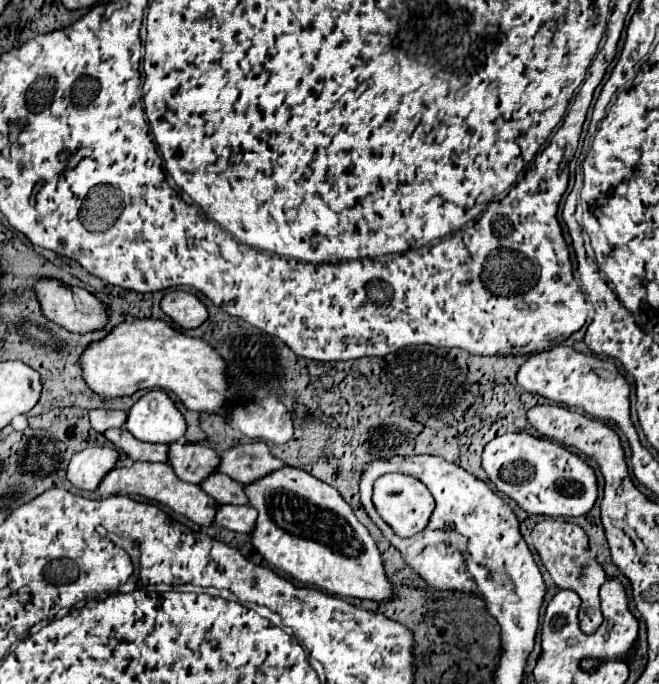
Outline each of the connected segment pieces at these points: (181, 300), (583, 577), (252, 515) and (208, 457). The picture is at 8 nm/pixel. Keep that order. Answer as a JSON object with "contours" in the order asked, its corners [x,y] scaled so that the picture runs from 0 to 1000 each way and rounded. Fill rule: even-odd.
{"contours":[[[[261,424],[246,436],[243,447],[276,480],[300,480],[316,468],[313,447],[291,427]]],[[[825,760],[810,769],[807,792],[842,855],[850,861],[871,863],[883,874],[883,889],[895,892],[895,909],[901,909],[901,906],[914,909],[907,863],[910,863],[914,851],[920,848],[920,839],[917,839],[914,827],[895,813],[889,778],[880,769],[856,763],[856,760]],[[901,895],[904,895],[904,904],[901,904]]],[[[331,740],[328,749],[328,760],[325,766],[343,772],[343,775],[355,775],[355,778],[367,778],[367,781],[379,781],[385,775],[385,763],[388,763],[388,746],[382,740]]],[[[261,646],[258,675],[270,699],[288,708],[303,708],[334,681],[334,664],[313,649],[279,649]]]]}

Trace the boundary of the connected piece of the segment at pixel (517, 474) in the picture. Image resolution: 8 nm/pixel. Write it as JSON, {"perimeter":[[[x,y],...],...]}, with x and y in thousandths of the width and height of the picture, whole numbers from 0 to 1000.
{"perimeter":[[[798,632],[750,640],[731,664],[731,681],[759,719],[774,725],[801,751],[841,757],[892,751],[907,728],[907,702],[901,687],[874,664],[844,646],[810,640]]]}

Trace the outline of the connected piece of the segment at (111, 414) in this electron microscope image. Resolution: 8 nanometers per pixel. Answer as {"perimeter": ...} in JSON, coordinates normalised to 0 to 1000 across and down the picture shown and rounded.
{"perimeter":[[[137,599],[137,620],[146,632],[161,632],[164,626],[182,626],[191,617],[191,602],[185,599]]]}

